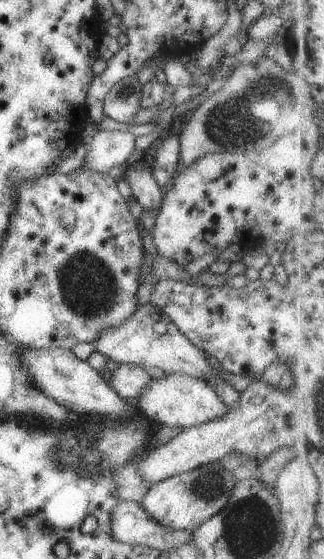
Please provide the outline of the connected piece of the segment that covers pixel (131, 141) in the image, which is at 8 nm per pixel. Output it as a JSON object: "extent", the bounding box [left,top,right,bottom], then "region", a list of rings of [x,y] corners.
{"extent":[82,130,135,172],"region":[[[101,130],[93,136],[82,169],[93,172],[108,171],[112,166],[124,165],[135,155],[135,138],[128,131]]]}

